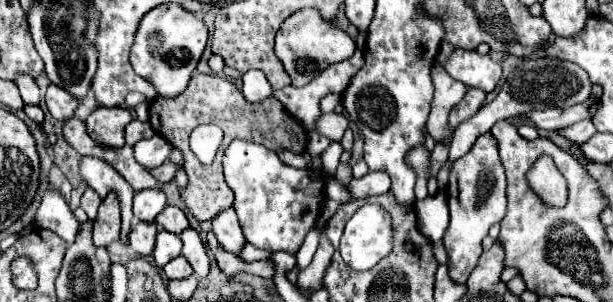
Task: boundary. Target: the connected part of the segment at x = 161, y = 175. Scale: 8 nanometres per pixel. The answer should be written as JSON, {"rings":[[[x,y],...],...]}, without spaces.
{"rings":[[[165,160],[159,168],[153,168],[153,170],[149,170],[149,172],[151,172],[151,176],[153,176],[159,184],[165,184],[165,182],[169,182],[171,178],[175,178],[175,170],[177,170],[177,166],[175,166],[173,162]]]}

